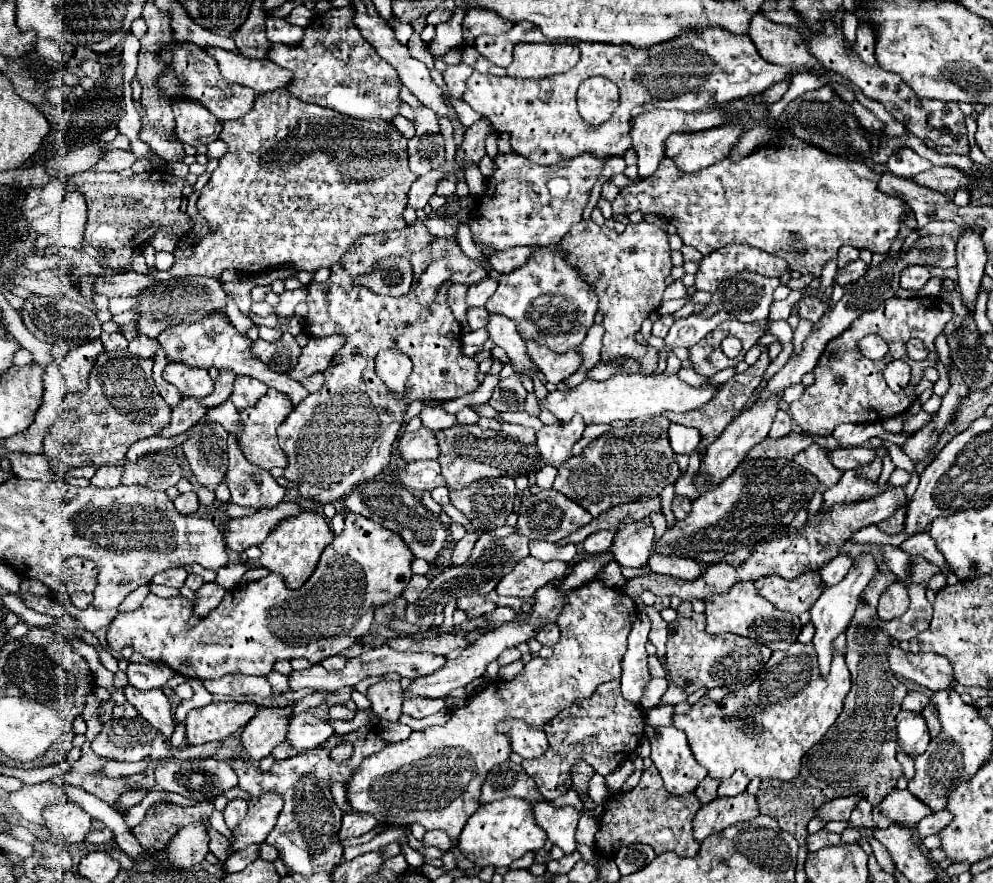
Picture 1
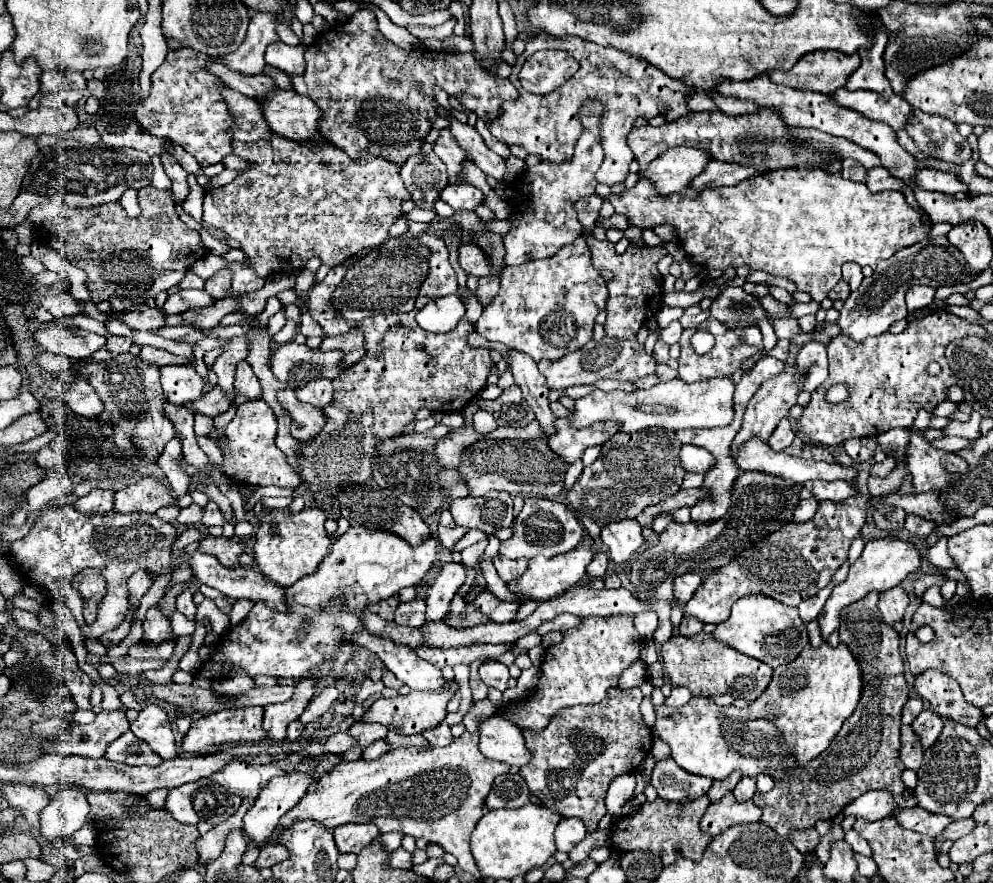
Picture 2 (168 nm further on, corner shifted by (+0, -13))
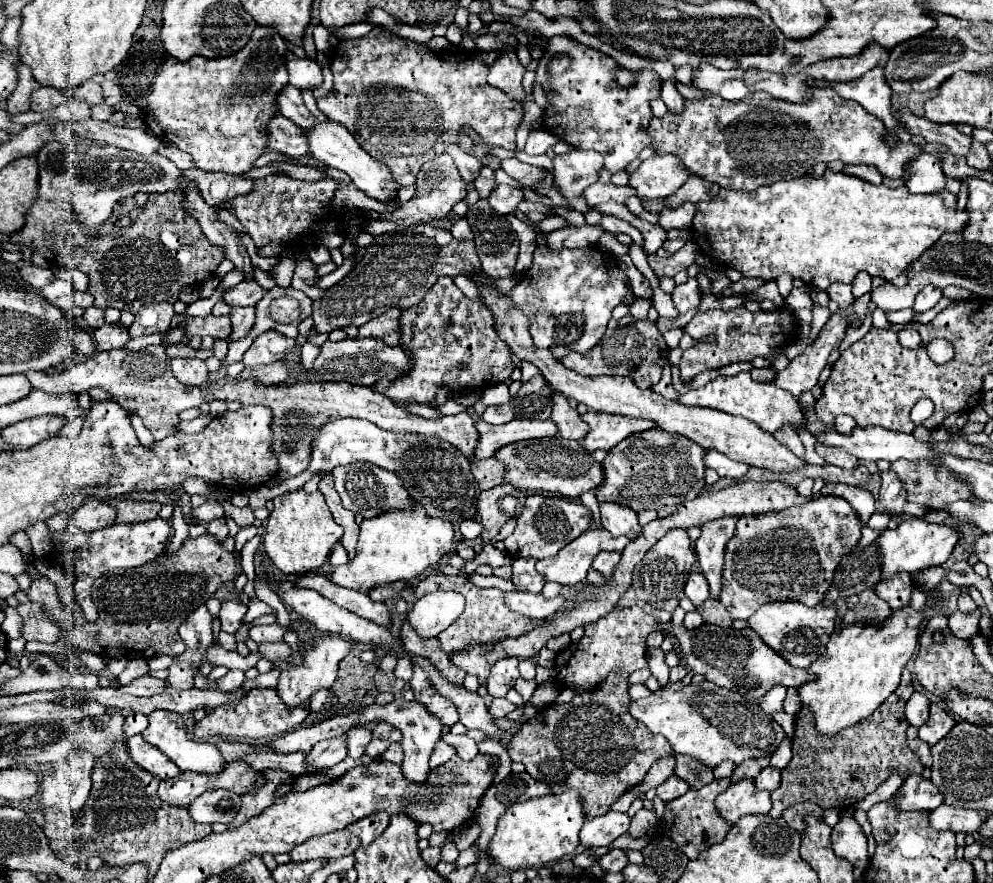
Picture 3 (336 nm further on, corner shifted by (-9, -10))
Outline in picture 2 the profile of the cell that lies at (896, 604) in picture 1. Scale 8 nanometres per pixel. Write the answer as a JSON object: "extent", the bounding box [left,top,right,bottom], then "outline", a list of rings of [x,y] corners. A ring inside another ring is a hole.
{"extent":[878,586,908,624],"outline":[[[894,586],[878,594],[878,608],[886,624],[894,624],[896,620],[904,618],[904,610],[908,606],[908,592],[902,586]]]}

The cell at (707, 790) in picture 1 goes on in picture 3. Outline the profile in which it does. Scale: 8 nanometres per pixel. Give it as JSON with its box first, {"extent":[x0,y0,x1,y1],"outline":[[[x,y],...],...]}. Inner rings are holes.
{"extent":[731,757,770,785],"outline":[[[761,757],[761,759],[747,759],[739,767],[735,767],[731,775],[731,785],[735,785],[741,779],[755,779],[761,769],[765,769],[770,764],[770,757]]]}

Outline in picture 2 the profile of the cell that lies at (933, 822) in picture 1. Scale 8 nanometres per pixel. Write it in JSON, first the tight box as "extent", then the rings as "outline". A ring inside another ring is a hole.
{"extent":[942,818,974,840],"outline":[[[966,818],[966,820],[956,820],[956,822],[952,822],[952,824],[944,830],[942,840],[958,840],[958,838],[962,838],[962,836],[970,834],[970,830],[972,830],[972,828],[974,828],[972,818]]]}

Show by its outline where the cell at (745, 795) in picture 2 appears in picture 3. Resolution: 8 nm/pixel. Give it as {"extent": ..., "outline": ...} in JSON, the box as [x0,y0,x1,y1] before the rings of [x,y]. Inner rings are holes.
{"extent":[755,767,781,791],"outline":[[[765,767],[765,769],[757,775],[757,779],[755,779],[755,787],[757,787],[757,789],[765,789],[765,791],[775,791],[775,789],[779,787],[779,781],[781,781],[779,769],[775,769],[775,767]]]}

